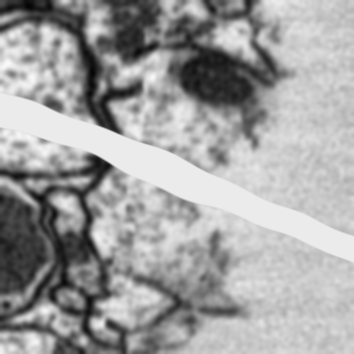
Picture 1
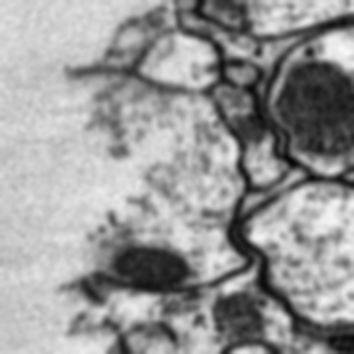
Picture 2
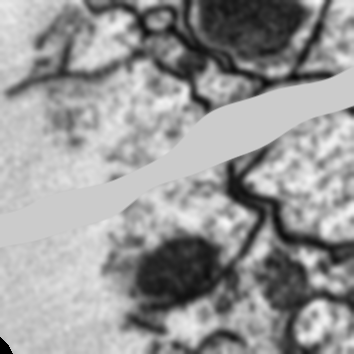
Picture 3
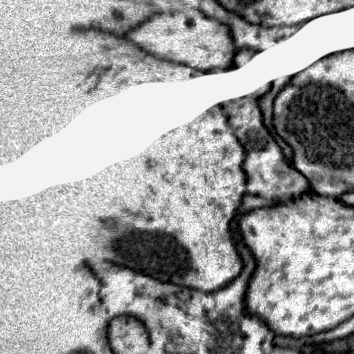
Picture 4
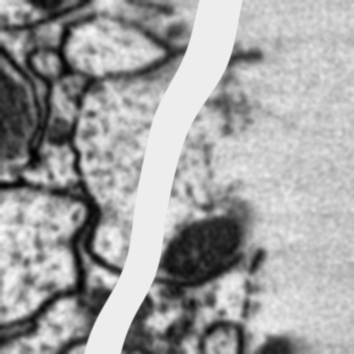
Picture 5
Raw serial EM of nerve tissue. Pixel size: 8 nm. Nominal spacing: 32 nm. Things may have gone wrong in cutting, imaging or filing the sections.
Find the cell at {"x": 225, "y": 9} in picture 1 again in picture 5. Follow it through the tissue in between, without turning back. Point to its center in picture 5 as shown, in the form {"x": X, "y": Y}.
{"x": 221, "y": 347}

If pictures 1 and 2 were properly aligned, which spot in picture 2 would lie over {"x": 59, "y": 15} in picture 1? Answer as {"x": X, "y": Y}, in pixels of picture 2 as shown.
{"x": 319, "y": 332}

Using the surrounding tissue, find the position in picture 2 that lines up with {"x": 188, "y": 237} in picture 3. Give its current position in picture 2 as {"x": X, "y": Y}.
{"x": 174, "y": 253}

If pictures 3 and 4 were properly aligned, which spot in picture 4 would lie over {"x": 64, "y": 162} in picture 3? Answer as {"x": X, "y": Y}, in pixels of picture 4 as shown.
{"x": 75, "y": 99}

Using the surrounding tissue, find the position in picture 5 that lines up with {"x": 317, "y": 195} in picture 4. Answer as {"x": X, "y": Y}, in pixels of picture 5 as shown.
{"x": 16, "y": 183}

